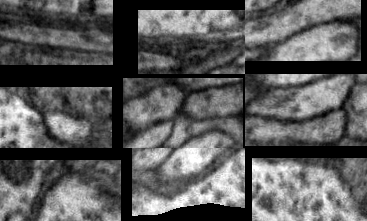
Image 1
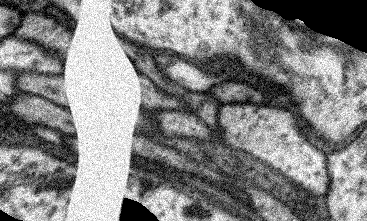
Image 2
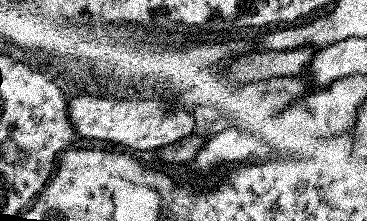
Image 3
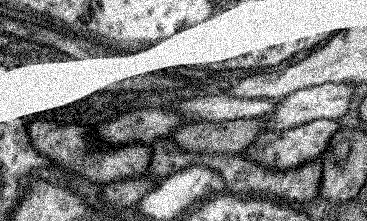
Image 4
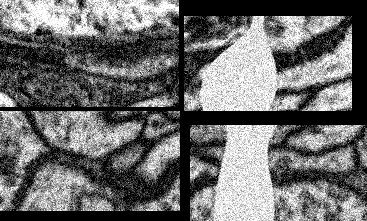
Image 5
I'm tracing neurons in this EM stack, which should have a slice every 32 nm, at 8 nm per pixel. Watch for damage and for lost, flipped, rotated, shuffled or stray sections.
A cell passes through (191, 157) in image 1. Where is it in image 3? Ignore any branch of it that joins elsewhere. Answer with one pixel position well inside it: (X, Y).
(233, 146)

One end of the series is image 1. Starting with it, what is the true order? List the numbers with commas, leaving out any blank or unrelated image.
1, 4, 5, 3, 2

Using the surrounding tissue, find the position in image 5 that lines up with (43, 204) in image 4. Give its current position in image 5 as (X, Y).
(50, 186)

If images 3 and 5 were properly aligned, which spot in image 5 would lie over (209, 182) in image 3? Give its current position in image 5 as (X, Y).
(159, 180)

